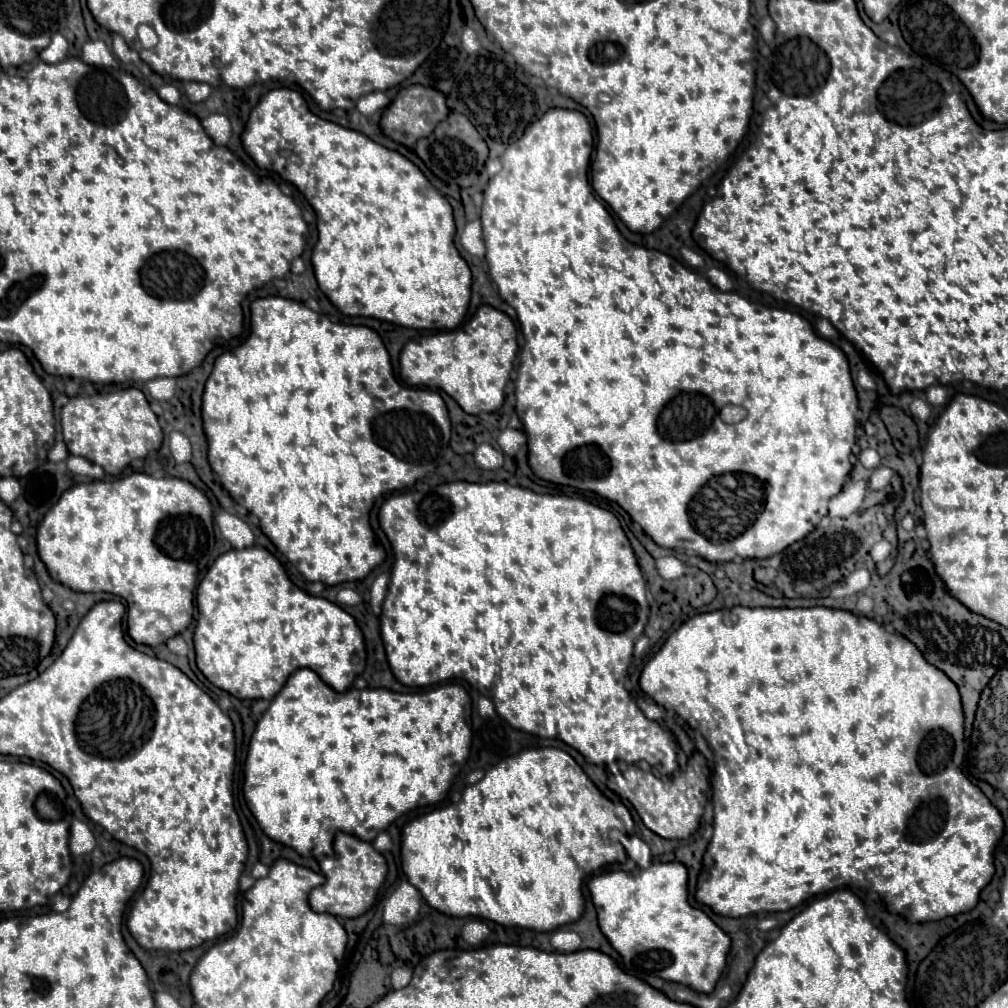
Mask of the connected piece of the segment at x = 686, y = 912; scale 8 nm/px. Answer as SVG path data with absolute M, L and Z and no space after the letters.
M656 862L652 864L650 868L636 868L636 870L630 870L630 872L608 872L608 874L600 874L600 876L594 876L590 882L588 882L588 888L590 888L590 894L592 894L592 900L594 900L594 906L598 910L598 924L600 924L600 930L604 932L604 936L610 940L610 944L620 952L622 956L622 968L628 972L628 974L634 974L634 976L640 976L640 978L648 978L648 976L660 976L664 980L672 980L672 982L682 982L690 988L694 988L696 992L712 992L724 966L726 966L726 956L730 952L730 936L706 914L702 912L700 908L694 908L688 900L688 868L682 864L682 862Z

